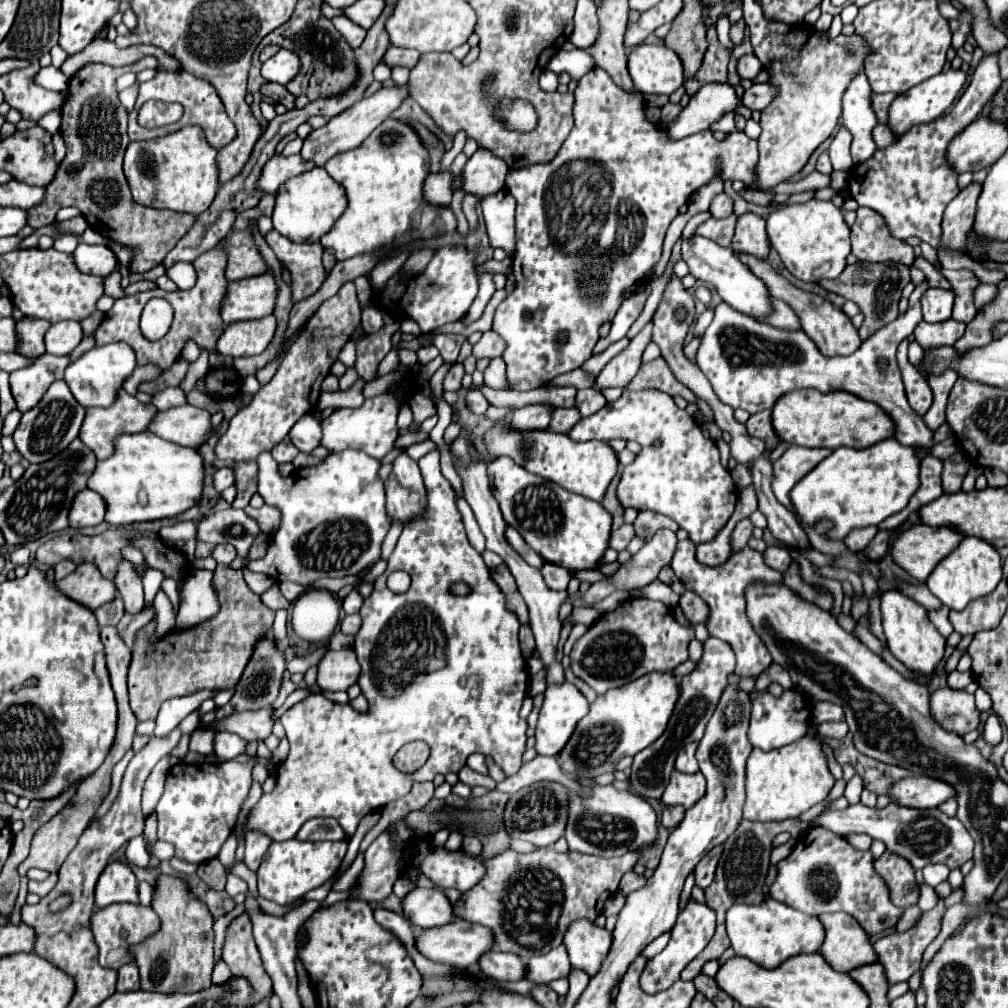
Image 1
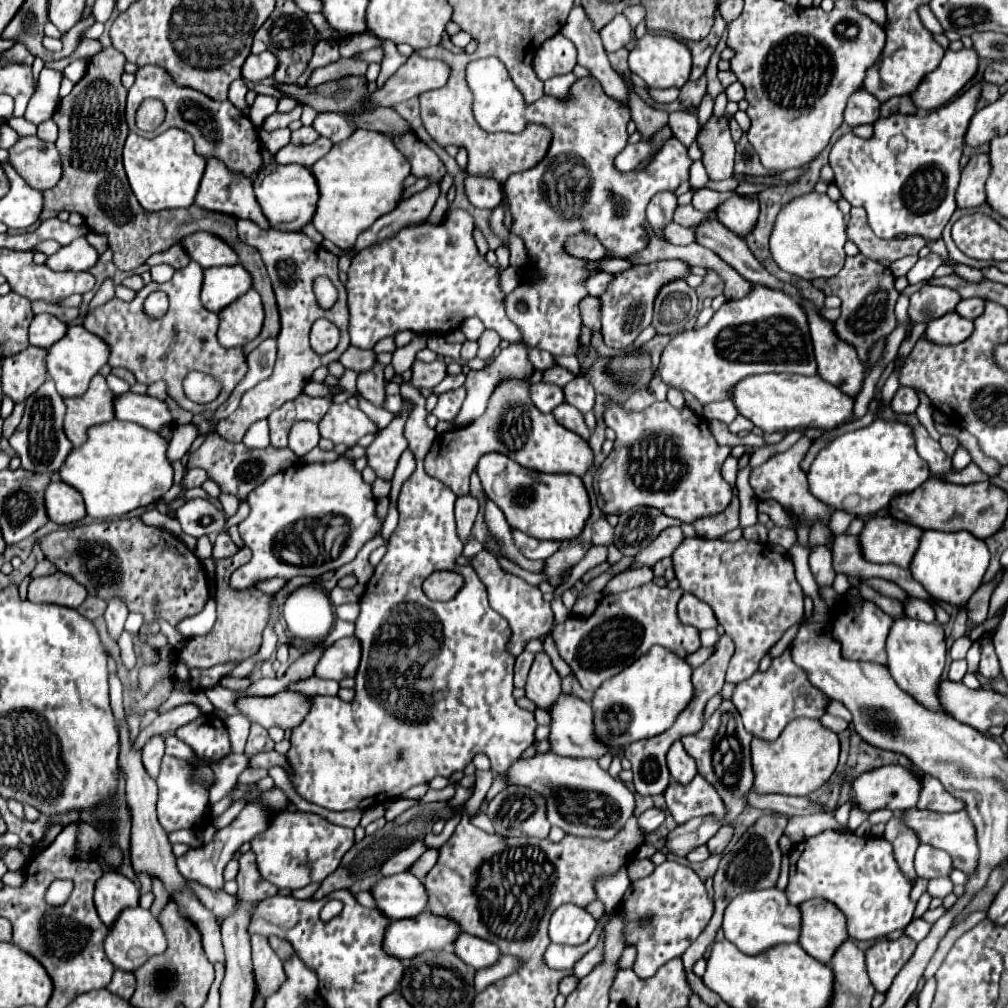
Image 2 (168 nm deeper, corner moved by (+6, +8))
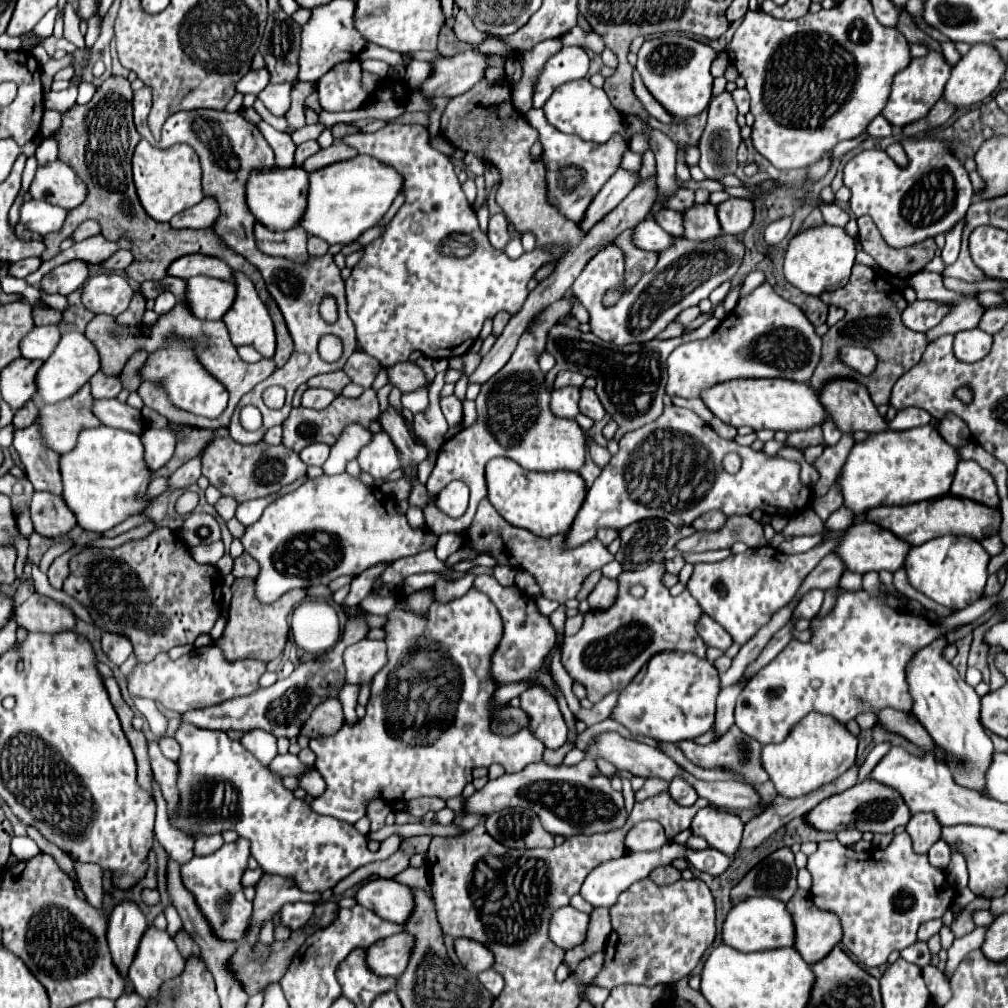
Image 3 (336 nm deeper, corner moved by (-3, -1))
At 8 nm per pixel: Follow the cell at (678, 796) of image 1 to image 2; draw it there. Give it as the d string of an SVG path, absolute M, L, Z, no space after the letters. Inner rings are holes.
M696 774L696 778L688 786L680 786L678 782L670 782L664 792L668 812L674 816L676 824L684 824L690 818L716 814L718 818L726 812L716 790Z

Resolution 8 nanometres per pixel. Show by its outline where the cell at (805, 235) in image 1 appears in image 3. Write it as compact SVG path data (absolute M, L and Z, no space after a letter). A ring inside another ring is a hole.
M821 225L815 229L807 229L789 241L785 253L785 279L801 293L819 297L825 289L843 287L849 281L855 255L855 241L845 233L843 227Z

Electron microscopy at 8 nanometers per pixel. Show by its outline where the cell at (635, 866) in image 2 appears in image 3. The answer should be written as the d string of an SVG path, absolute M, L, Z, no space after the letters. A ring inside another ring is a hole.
M657 867L655 871L651 871L649 875L657 885L667 885L667 883L675 883L681 879L681 873L675 867Z

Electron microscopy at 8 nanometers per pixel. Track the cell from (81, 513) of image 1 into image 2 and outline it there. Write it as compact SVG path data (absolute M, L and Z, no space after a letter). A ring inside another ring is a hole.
M54 478L46 488L46 510L48 518L56 524L72 524L86 516L80 492L72 490L72 486L58 478Z

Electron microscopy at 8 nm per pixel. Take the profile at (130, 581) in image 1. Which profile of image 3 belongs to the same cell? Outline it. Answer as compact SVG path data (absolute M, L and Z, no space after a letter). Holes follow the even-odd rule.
M103 633L101 649L107 653L111 663L115 663L115 665L121 665L133 653L131 643L127 639L123 639L121 635L113 635L113 633Z

